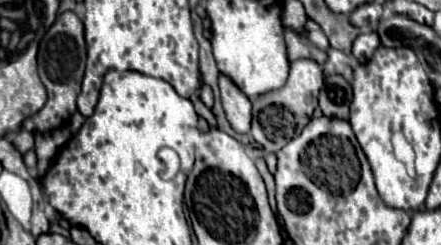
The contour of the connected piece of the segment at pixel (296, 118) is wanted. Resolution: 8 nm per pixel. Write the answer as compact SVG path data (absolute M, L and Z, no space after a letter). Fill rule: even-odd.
M296 60L296 62L290 64L288 82L282 88L252 98L252 128L250 128L250 134L258 144L264 146L264 152L278 152L282 146L286 146L292 138L296 138L302 132L302 128L310 122L312 112L318 107L318 92L322 88L322 80L324 80L322 68L314 60Z

